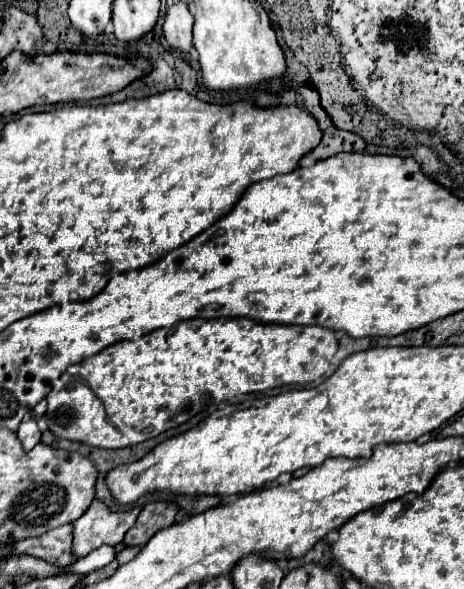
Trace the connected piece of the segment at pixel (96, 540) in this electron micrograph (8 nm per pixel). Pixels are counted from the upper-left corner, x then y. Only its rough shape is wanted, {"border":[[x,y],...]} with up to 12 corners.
{"border":[[94,499],[74,525],[74,555],[118,545],[142,509]]}

